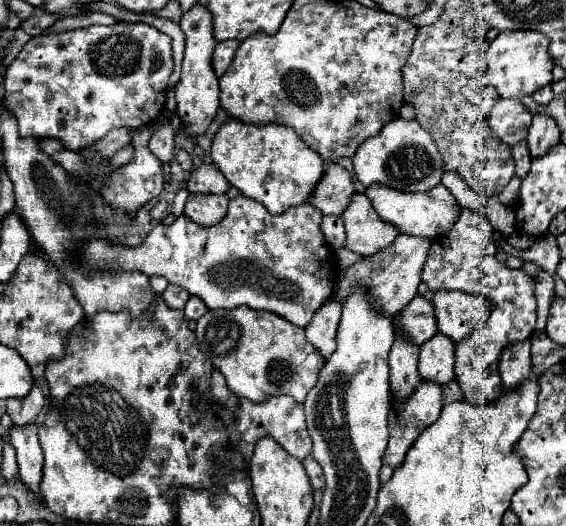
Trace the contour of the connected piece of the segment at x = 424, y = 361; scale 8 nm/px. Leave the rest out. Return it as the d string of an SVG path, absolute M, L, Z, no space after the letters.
M437 333L433 339L421 345L419 353L419 375L425 381L433 381L437 385L445 385L455 379L455 343Z

